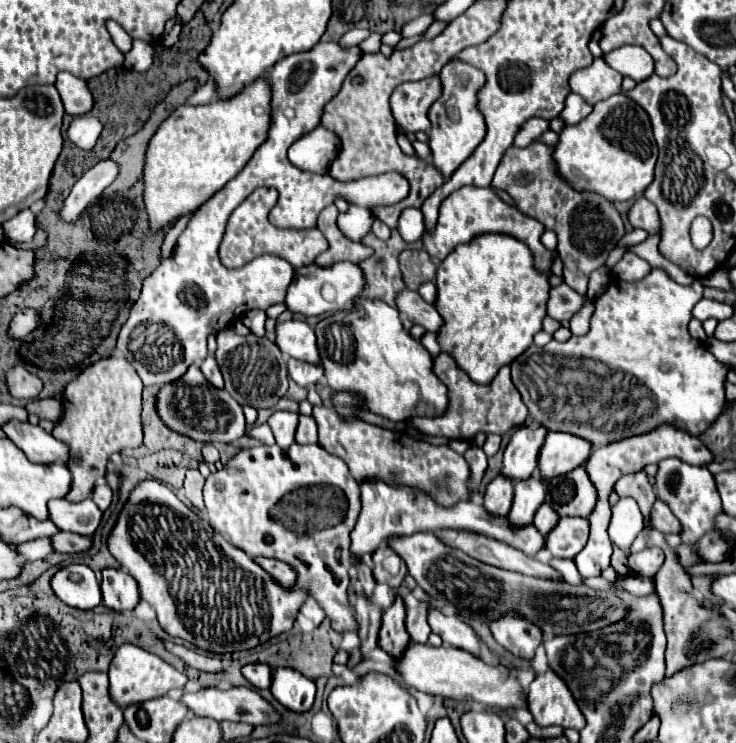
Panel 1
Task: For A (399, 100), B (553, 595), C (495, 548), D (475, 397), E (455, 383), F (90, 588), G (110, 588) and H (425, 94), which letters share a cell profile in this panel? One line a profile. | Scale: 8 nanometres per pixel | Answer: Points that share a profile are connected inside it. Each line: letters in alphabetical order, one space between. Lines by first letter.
A H
B
C
D E
F
G

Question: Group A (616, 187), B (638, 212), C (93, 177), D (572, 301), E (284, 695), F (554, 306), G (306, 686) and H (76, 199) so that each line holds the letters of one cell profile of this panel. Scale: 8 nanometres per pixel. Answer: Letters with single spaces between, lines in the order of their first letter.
A
B
C H
D F
E G

